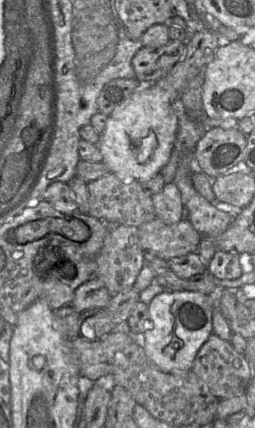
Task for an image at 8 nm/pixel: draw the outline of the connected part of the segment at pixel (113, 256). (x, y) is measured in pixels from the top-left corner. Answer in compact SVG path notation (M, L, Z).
M117 225L105 238L95 277L115 295L133 287L145 264L138 227Z

